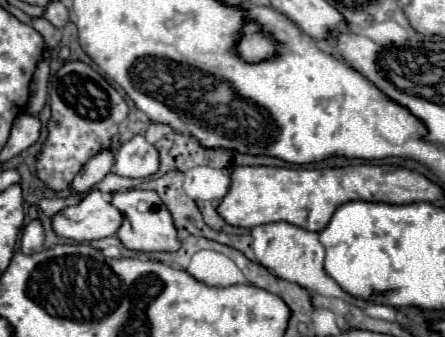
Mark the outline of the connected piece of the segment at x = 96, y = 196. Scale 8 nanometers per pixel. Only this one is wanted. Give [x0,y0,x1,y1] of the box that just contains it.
[52,189,122,241]

